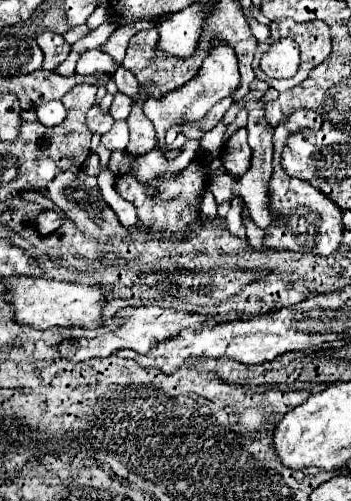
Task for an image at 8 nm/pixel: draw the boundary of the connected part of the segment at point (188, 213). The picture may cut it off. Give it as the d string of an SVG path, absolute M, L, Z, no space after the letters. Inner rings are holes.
M192 160L188 164L188 168L184 168L176 178L140 182L134 174L126 172L126 174L116 178L114 188L124 200L134 204L134 208L138 212L138 222L134 226L136 230L146 228L150 232L160 232L160 234L168 232L174 236L182 236L200 224L200 204L202 204L202 194L208 186L206 182L208 182L208 172L204 172L204 162ZM150 186L156 188L156 196L146 194L146 190Z

